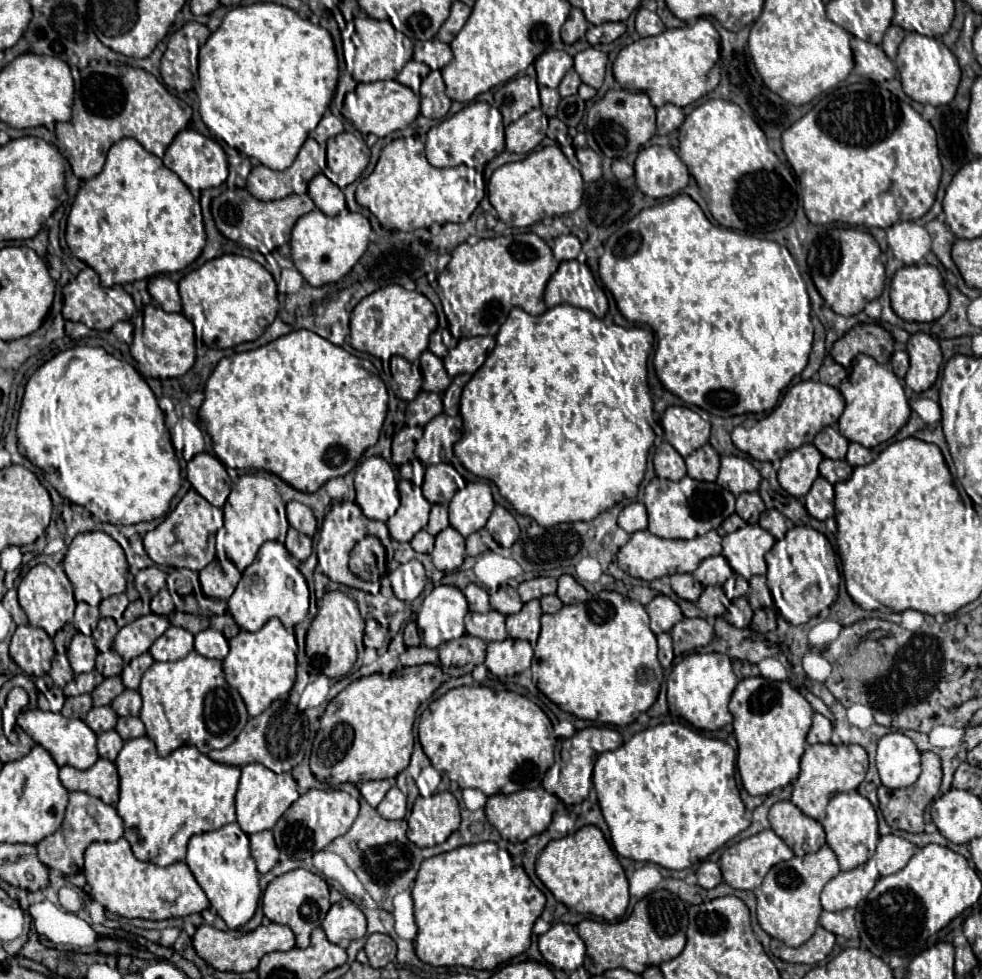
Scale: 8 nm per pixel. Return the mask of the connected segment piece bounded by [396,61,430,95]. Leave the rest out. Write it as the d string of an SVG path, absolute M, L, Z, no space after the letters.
M408 61L404 65L404 69L398 73L396 79L419 95L422 79L428 75L428 71L430 71L430 68L426 64L418 63L418 61Z

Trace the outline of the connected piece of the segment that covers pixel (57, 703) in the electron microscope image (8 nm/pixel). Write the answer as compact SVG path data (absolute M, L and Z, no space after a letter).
M54 686L48 689L44 696L48 701L50 711L57 713L62 710L66 697L61 688Z

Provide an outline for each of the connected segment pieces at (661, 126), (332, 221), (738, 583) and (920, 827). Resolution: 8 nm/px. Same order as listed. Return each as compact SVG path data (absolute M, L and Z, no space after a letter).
M666 103L660 109L656 109L656 115L658 115L658 135L668 135L676 131L684 121L684 111L672 103Z
M314 209L306 213L292 229L292 239L289 241L292 261L312 287L334 283L342 279L366 253L371 234L370 221L362 213L342 211L336 217L328 217L322 211Z
M734 574L723 585L723 590L728 599L746 596L749 592L750 586L748 580L744 579L738 574Z
M924 751L922 753L922 773L910 789L896 789L896 791L892 791L888 787L878 789L878 801L880 801L880 811L884 815L884 821L892 829L900 829L900 831L908 831L908 833L922 833L924 831L924 809L938 795L940 781L942 781L940 757L932 751Z

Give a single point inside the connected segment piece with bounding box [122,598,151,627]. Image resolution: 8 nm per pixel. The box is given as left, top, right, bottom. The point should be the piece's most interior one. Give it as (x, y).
(138, 608)

